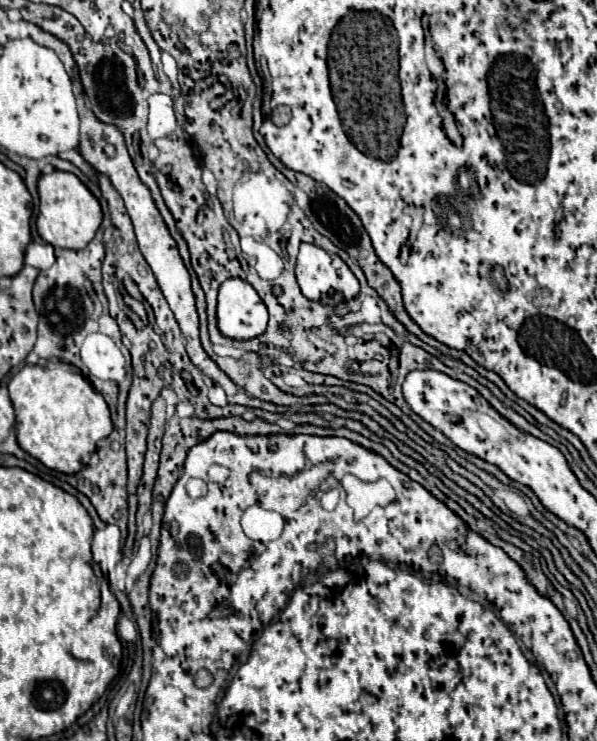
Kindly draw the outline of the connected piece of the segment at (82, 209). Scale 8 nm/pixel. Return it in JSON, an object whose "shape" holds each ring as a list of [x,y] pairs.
{"shape":[[[54,170],[52,174],[40,176],[38,194],[40,194],[40,212],[36,218],[36,228],[42,240],[46,240],[52,246],[80,250],[94,238],[96,230],[102,224],[100,202],[74,174]]]}

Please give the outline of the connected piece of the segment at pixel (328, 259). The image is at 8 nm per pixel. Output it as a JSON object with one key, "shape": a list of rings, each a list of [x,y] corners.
{"shape":[[[316,244],[300,246],[298,262],[296,262],[296,280],[308,300],[316,300],[316,302],[324,302],[324,304],[348,302],[360,294],[360,282],[352,274],[352,270],[346,266],[346,262],[338,254],[330,254]]]}

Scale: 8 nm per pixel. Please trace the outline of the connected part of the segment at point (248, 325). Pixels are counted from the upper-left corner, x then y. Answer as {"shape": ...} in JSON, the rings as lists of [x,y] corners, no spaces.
{"shape":[[[228,278],[218,292],[220,332],[234,340],[260,336],[268,324],[268,310],[254,286],[242,278]]]}

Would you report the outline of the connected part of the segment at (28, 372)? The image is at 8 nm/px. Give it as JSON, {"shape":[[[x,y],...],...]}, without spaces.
{"shape":[[[46,360],[42,364],[24,366],[10,378],[8,390],[16,412],[18,446],[46,468],[62,474],[76,474],[86,466],[98,440],[106,438],[114,428],[106,400],[74,364]]]}

